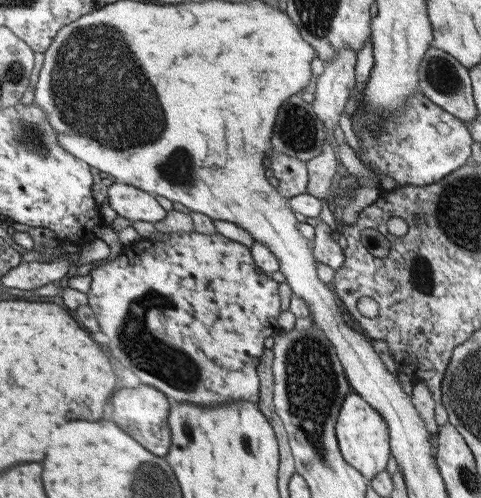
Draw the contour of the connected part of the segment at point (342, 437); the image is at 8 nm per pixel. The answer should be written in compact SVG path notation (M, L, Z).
M351 393L346 396L343 403L342 416L337 416L338 436L337 443L340 445L345 460L348 461L358 472L368 480L373 480L379 472L382 472L390 458L388 448L388 427L385 417L377 409L368 404L358 394Z

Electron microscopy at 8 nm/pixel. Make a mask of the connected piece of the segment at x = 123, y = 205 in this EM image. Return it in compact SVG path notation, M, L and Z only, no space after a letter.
M113 183L108 187L106 201L117 212L117 216L128 218L132 223L136 220L160 222L166 216L166 210L150 193L128 184Z

